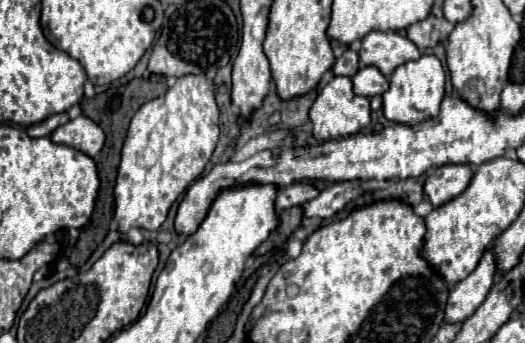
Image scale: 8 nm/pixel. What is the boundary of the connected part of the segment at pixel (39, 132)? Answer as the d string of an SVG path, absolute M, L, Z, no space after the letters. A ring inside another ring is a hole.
M58 113L58 115L52 115L48 119L44 119L42 123L36 123L36 125L30 125L26 127L26 133L30 137L48 137L56 127L64 125L68 119L64 119L64 113Z

